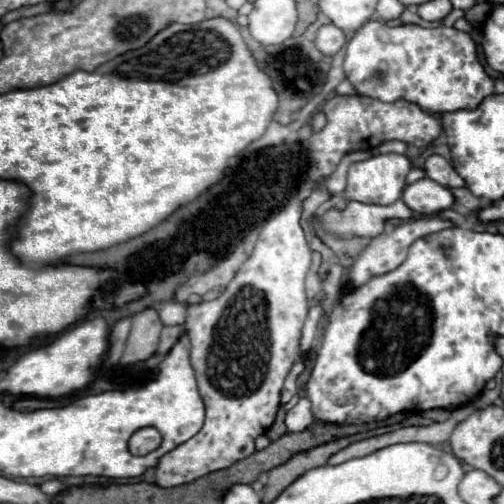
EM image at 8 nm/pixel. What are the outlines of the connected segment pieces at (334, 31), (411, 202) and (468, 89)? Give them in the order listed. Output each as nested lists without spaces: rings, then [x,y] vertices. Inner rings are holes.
[[[322,25],[316,35],[316,47],[324,55],[336,55],[346,45],[346,33],[336,25]]]
[[[424,177],[412,185],[406,185],[402,193],[402,201],[416,213],[434,213],[450,209],[454,197],[448,187]]]
[[[380,21],[364,23],[358,33],[346,45],[344,71],[348,81],[364,97],[380,101],[406,99],[430,113],[448,113],[460,109],[476,109],[480,101],[494,93],[494,83],[486,73],[482,61],[476,53],[476,43],[464,31],[454,27],[420,27],[420,25],[398,25],[390,27]]]

